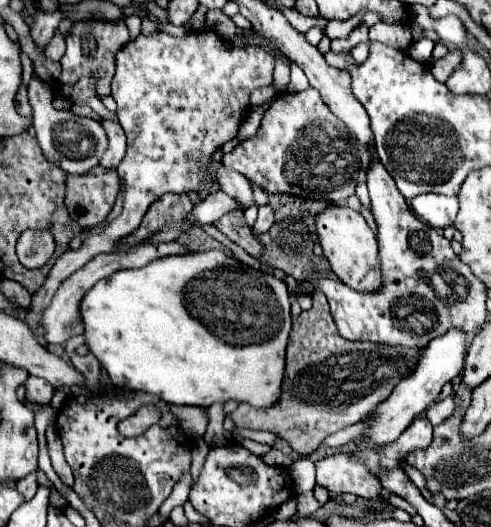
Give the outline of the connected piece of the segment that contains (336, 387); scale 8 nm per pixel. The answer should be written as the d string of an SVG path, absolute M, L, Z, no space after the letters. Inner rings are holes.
M314 291L312 301L312 309L302 311L302 315L292 321L280 401L270 405L270 409L240 403L230 413L238 429L274 431L302 455L314 453L328 435L364 421L376 405L386 401L392 389L414 371L420 355L416 349L396 351L386 345L348 341L340 337L334 325L324 293Z

